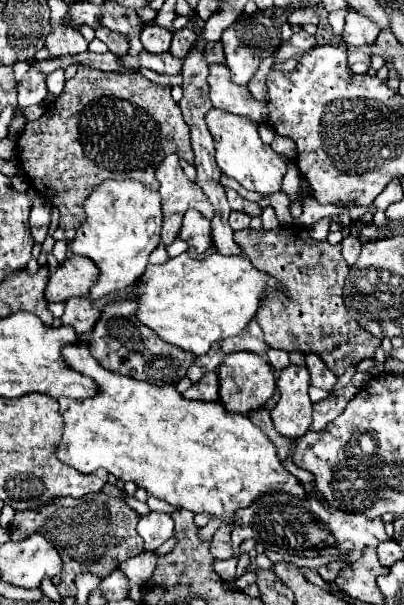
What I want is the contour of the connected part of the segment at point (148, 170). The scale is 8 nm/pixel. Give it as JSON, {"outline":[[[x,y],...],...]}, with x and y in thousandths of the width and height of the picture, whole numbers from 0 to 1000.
{"outline":[[[193,111],[193,121],[163,134],[163,144],[158,150],[144,157],[144,167],[134,174],[119,177],[119,183],[89,200],[89,203],[69,203],[54,226],[40,233],[45,240],[45,256],[50,256],[50,276],[59,283],[59,289],[74,296],[74,306],[104,322],[114,326],[134,342],[149,345],[149,375],[153,379],[193,379],[198,369],[208,369],[208,332],[218,329],[218,319],[228,319],[228,312],[238,306],[248,306],[252,299],[262,296],[337,296],[347,299],[356,309],[366,312],[381,312],[386,316],[386,289],[381,283],[391,279],[396,266],[406,266],[411,256],[421,253],[436,253],[446,256],[450,263],[460,263],[465,269],[480,273],[480,253],[475,253],[475,240],[470,240],[470,220],[465,220],[465,207],[460,200],[450,197],[450,187],[441,180],[441,170],[426,164],[421,157],[421,147],[416,140],[391,140],[381,134],[366,134],[361,127],[351,127],[347,121],[327,121],[327,124],[297,124],[297,121],[257,121],[257,117],[243,117],[243,114],[228,114],[228,111]]]}

